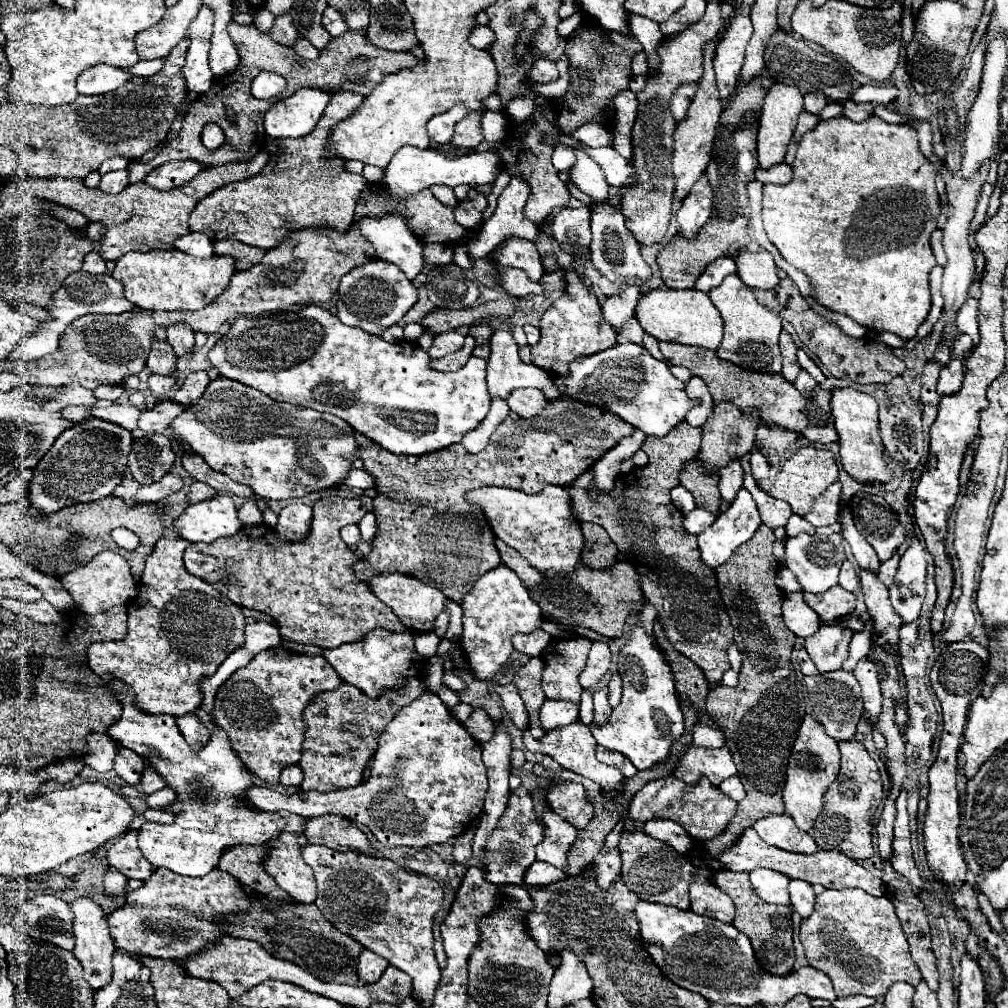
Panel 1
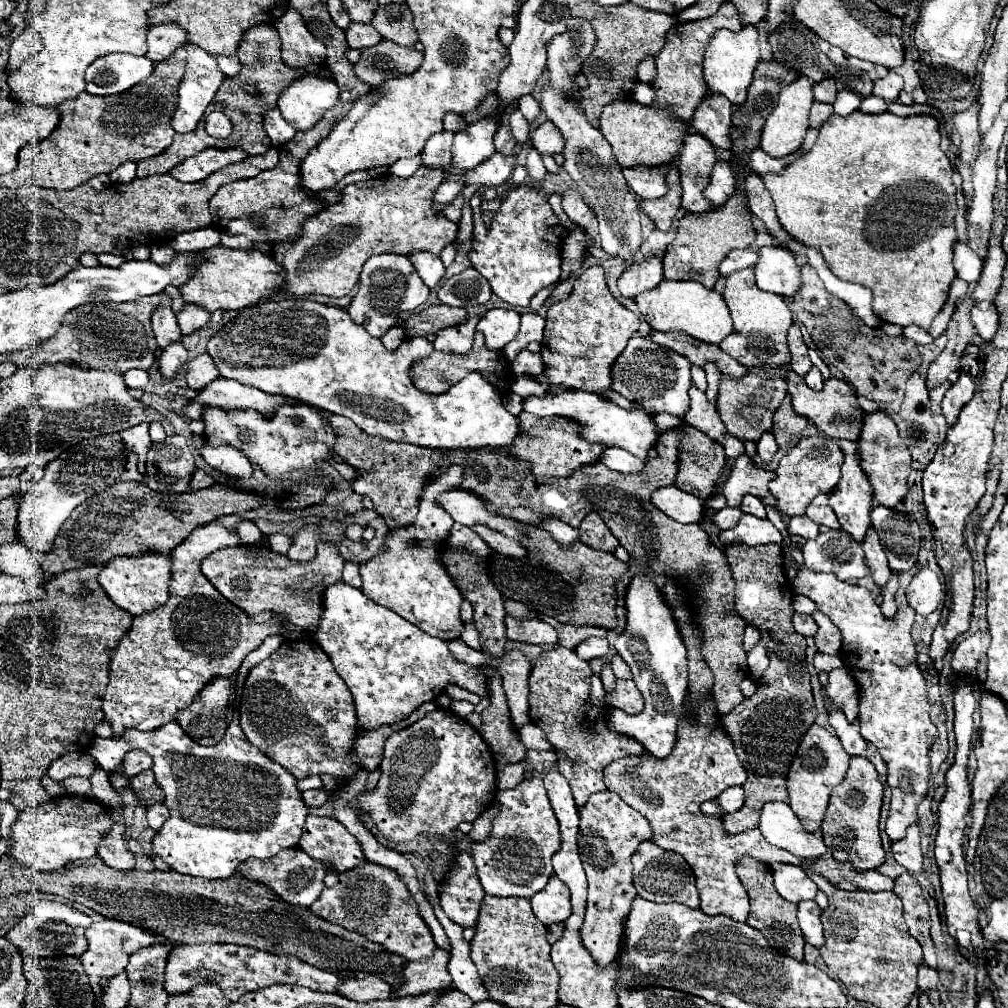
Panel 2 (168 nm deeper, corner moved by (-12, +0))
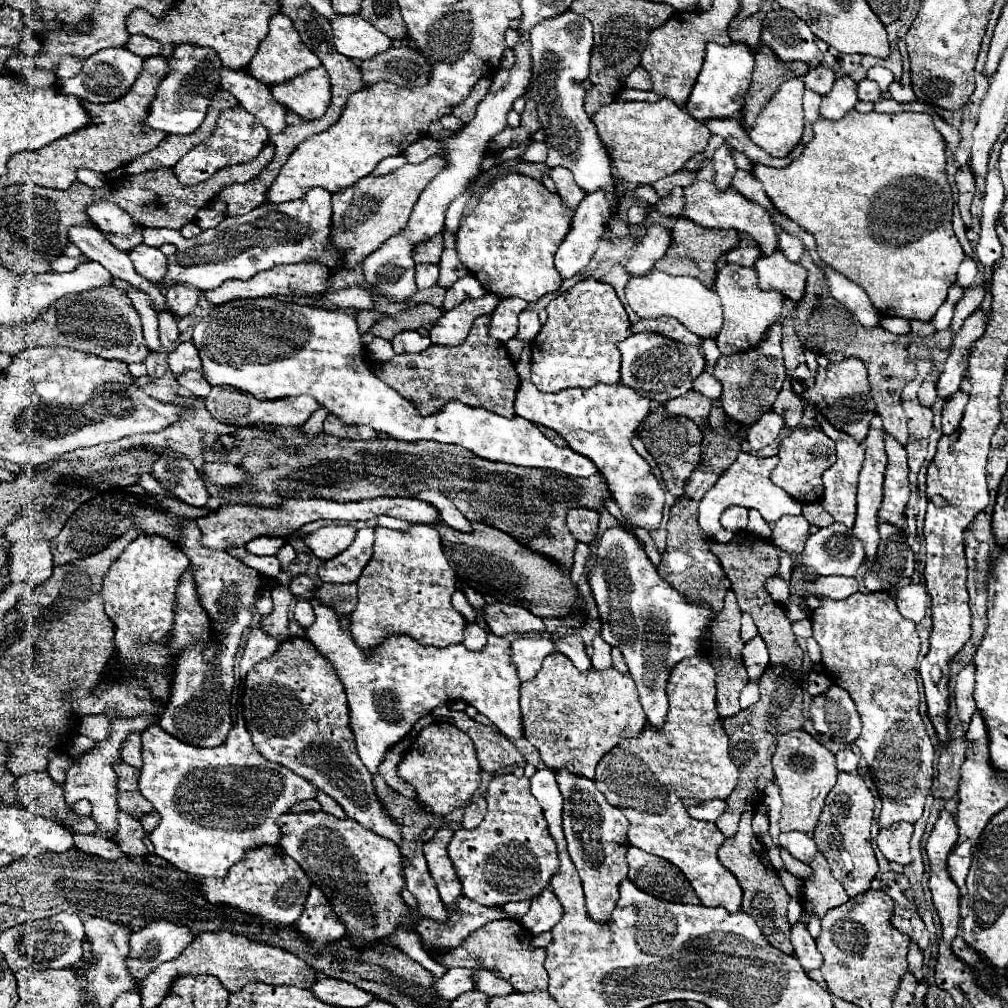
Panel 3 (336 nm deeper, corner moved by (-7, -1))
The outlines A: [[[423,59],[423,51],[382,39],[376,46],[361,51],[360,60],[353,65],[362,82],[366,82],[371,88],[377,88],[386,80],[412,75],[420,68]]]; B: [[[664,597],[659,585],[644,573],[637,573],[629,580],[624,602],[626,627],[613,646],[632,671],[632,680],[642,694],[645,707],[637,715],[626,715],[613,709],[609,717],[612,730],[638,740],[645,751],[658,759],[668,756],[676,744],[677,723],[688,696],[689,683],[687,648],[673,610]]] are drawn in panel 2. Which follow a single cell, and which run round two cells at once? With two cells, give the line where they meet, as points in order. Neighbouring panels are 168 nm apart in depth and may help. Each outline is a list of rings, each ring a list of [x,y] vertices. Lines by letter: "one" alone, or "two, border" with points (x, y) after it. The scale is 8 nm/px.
A: one
B: one

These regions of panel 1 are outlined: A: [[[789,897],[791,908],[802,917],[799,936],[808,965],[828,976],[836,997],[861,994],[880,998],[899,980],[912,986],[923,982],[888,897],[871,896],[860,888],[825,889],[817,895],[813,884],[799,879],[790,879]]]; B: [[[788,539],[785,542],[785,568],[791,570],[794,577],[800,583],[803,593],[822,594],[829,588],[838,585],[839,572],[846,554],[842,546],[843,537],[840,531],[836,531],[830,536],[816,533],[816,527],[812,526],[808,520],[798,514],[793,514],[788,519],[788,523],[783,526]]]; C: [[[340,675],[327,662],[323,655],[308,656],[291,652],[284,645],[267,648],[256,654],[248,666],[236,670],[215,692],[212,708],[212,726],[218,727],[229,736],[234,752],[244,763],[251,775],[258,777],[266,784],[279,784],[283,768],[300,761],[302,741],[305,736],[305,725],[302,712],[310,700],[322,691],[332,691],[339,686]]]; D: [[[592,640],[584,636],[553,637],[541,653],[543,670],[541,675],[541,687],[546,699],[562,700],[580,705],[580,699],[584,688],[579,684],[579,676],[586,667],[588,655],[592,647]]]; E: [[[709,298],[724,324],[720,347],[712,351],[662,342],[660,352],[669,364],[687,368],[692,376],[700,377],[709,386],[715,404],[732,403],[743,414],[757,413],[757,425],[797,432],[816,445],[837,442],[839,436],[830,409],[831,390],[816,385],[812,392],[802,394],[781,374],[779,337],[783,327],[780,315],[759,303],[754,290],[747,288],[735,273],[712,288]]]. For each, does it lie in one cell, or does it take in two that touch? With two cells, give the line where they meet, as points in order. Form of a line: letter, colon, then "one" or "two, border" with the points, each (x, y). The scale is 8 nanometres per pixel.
A: two, border (817, 895), (814, 898), (813, 910), (802, 919)
B: two, border (815, 533), (801, 532), (788, 537)
C: one
D: one
E: two, border (716, 351), (715, 353), (718, 356), (744, 369), (780, 373)

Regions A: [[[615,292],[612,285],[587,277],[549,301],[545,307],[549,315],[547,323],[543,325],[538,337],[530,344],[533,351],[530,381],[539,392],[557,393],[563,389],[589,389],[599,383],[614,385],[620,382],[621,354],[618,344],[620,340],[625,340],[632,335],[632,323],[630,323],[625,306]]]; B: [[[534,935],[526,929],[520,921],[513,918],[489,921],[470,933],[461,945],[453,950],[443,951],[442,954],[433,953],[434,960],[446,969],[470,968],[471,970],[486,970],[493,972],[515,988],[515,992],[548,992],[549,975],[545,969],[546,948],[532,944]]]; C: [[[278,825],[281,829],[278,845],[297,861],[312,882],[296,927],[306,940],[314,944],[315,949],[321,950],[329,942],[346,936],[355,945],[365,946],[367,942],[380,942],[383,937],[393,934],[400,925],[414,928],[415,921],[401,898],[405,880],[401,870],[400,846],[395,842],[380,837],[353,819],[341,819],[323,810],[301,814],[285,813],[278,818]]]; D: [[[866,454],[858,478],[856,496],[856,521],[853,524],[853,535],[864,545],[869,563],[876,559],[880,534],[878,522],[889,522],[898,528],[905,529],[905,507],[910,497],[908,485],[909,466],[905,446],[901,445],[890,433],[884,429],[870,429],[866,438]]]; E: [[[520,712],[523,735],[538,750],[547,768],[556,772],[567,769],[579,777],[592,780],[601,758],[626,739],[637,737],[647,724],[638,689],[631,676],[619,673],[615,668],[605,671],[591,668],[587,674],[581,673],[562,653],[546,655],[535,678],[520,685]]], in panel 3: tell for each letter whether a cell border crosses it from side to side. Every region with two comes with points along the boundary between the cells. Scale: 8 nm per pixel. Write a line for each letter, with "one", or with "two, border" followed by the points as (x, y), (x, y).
A: one
B: one
C: two, border (312, 884), (324, 894), (332, 910), (349, 930), (348, 935)
D: two, border (884, 432), (886, 465), (882, 498), (877, 511), (879, 520)
E: one

